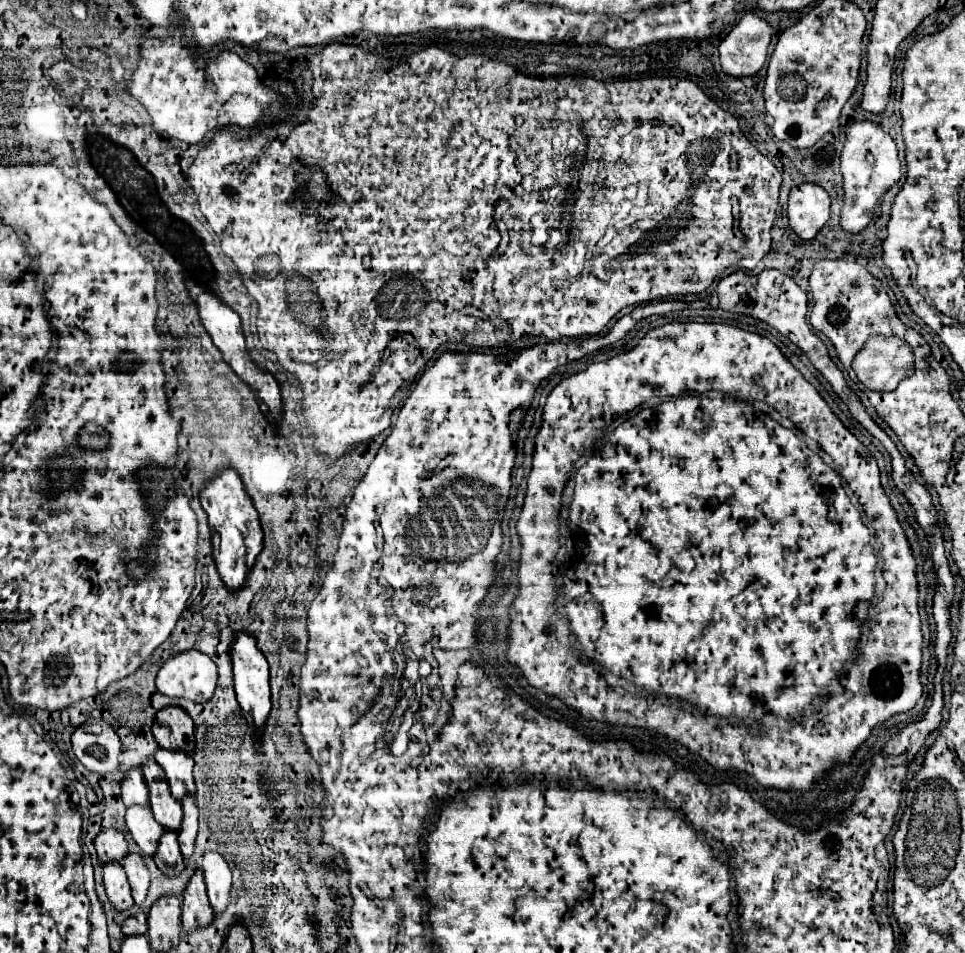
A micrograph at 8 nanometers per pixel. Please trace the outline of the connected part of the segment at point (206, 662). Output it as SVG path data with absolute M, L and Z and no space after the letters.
M199 650L171 656L157 672L157 688L171 698L207 702L217 686L217 666Z

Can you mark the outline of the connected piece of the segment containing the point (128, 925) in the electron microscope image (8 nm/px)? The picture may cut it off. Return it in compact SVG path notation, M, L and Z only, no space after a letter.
M137 912L135 916L129 916L123 922L123 934L131 936L131 934L145 934L147 932L147 914L145 912Z

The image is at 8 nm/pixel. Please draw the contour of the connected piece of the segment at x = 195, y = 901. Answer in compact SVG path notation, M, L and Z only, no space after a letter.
M197 868L183 892L181 924L185 930L195 930L201 926L209 926L209 922L213 922L213 918L215 918L215 914L207 900L203 872Z

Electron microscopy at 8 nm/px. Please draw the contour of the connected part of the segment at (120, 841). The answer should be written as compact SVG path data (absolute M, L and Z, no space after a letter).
M105 828L95 836L95 850L101 864L105 862L121 862L127 854L127 840L117 828Z

